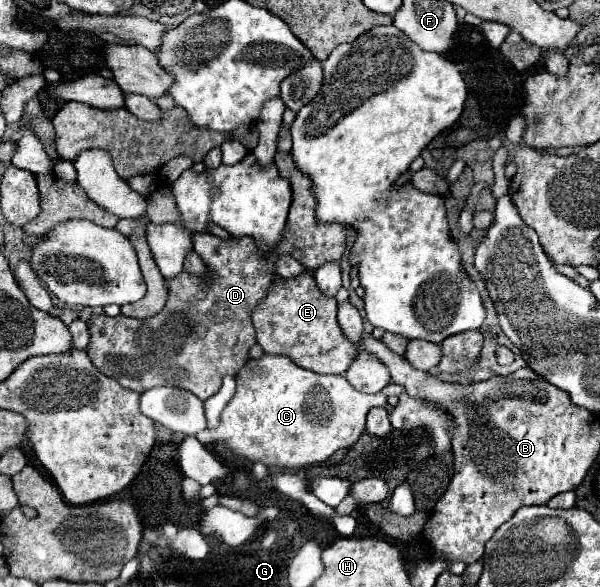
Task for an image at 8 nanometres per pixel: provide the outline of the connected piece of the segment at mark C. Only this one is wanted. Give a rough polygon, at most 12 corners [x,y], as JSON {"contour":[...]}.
{"contour":[[248,360],[202,444],[280,468],[352,446],[374,406],[340,374]]}

